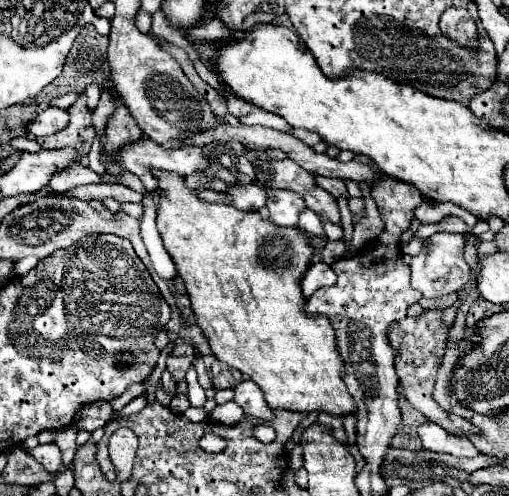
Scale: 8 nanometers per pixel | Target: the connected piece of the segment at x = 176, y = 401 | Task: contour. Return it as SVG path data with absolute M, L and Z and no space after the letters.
M177 393L177 395L171 399L171 405L169 405L169 409L171 409L173 413L183 413L187 407L189 407L189 399L187 399L185 393Z

